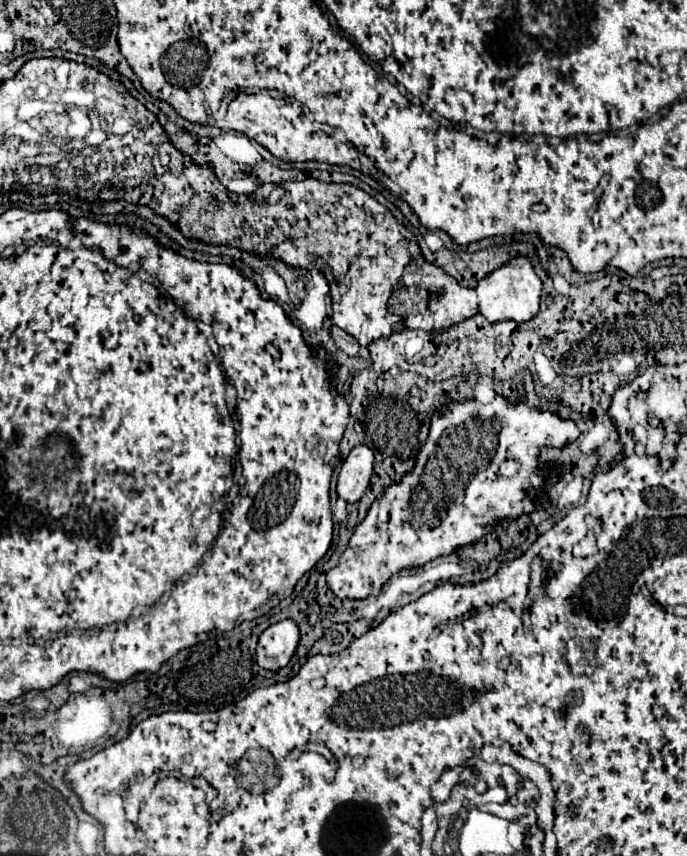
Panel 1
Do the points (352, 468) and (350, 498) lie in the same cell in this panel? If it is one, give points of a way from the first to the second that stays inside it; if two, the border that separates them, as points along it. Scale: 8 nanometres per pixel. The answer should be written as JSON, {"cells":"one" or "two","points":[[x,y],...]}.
{"cells":"one","points":[[350,483]]}

